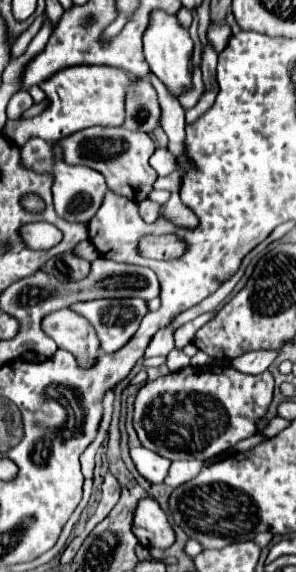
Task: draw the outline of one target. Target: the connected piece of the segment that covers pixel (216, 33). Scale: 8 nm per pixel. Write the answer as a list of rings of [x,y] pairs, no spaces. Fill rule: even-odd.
[[[227,22],[211,24],[211,26],[209,26],[209,30],[207,30],[207,38],[213,42],[215,50],[217,50],[217,52],[221,52],[221,50],[227,46],[229,38],[231,38],[231,28],[229,28],[229,24],[227,24]]]

